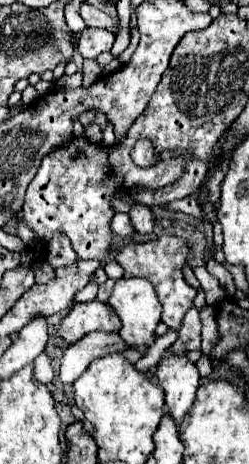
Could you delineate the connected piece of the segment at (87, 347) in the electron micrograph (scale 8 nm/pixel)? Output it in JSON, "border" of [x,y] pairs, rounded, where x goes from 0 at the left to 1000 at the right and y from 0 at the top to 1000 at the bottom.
{"border":[[[422,713],[349,718],[333,731],[317,731],[309,739],[261,752],[253,774],[245,774],[237,821],[261,830],[293,825],[373,774],[438,765],[438,761],[510,756],[518,748],[486,748],[486,739],[494,735],[478,718],[422,718]]]}

